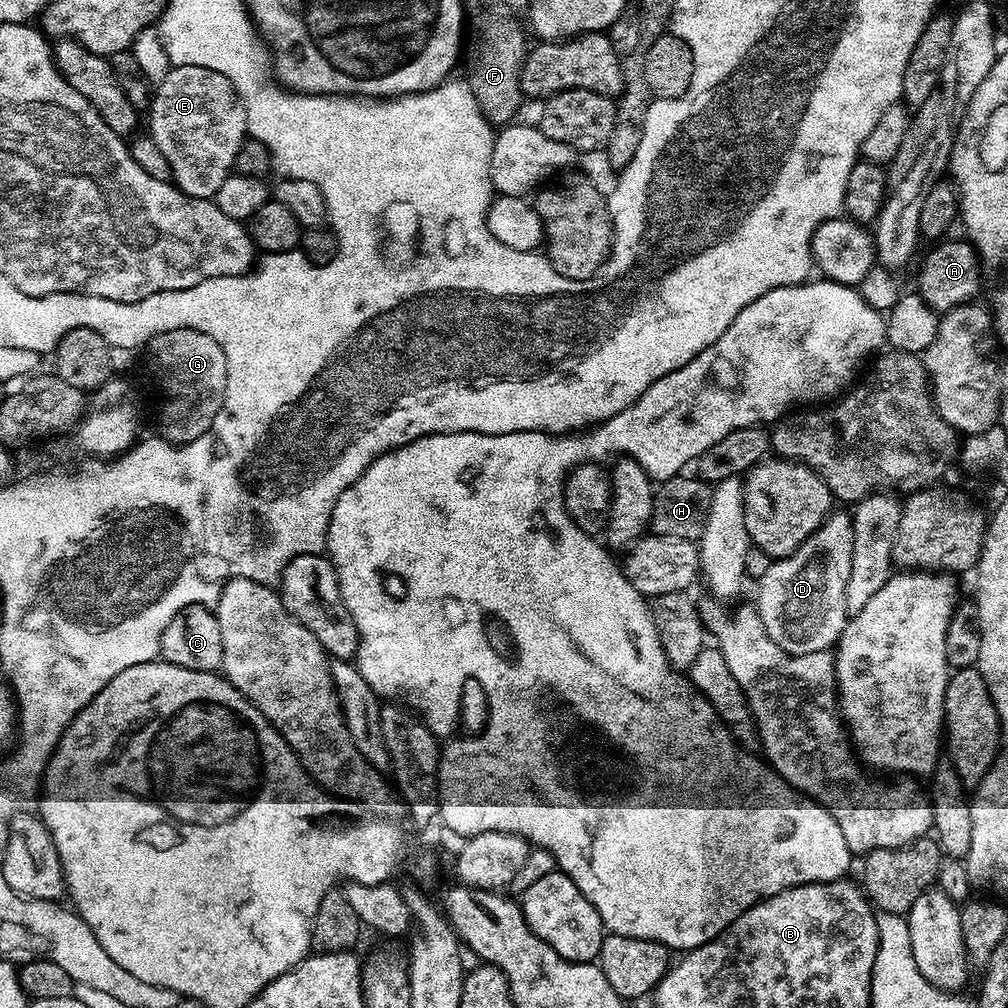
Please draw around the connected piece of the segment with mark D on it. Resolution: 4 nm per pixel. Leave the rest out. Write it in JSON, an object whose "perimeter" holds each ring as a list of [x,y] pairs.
{"perimeter":[[[833,511],[820,524],[818,530],[814,530],[814,534],[810,534],[810,538],[806,538],[806,542],[802,542],[802,546],[798,546],[798,550],[794,550],[788,556],[782,556],[771,561],[772,564],[760,576],[760,585],[756,588],[756,600],[754,599],[754,607],[760,616],[762,626],[766,630],[766,634],[771,640],[778,645],[783,652],[788,652],[791,656],[801,656],[802,654],[810,654],[811,652],[822,652],[831,649],[839,640],[844,625],[850,619],[850,613],[846,610],[846,586],[850,578],[850,558],[854,548],[854,530],[852,529],[852,517],[847,511]]]}

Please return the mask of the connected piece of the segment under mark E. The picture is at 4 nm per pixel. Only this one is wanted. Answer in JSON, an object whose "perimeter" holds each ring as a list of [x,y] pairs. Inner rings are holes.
{"perimeter":[[[173,65],[166,78],[159,81],[157,88],[149,103],[148,134],[166,158],[176,187],[190,197],[213,199],[222,182],[233,171],[237,153],[247,137],[244,103],[224,74],[202,66]]]}

